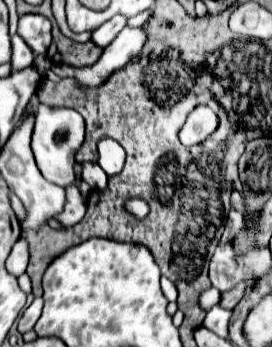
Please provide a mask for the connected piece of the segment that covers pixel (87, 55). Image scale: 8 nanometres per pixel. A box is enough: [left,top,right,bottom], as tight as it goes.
[47,24,99,66]

